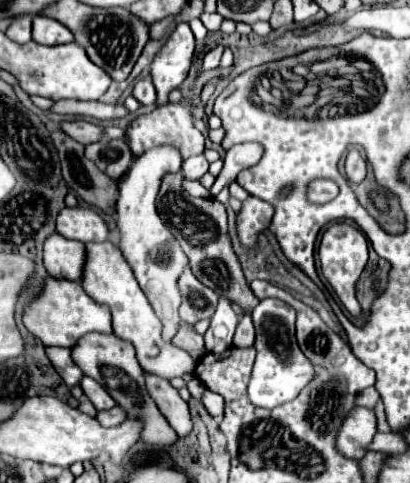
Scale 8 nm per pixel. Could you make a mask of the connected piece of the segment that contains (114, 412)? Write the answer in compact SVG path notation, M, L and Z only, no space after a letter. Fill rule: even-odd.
M115 406L111 410L97 412L97 420L99 420L101 426L117 426L117 424L121 424L125 420L125 412L119 406Z

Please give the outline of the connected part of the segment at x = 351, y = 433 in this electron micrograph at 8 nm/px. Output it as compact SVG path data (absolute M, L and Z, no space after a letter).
M357 406L345 418L339 434L337 434L337 448L347 458L361 460L367 454L367 448L377 434L377 416L375 410Z

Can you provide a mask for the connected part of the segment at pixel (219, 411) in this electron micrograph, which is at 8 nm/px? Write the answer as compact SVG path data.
M207 390L205 394L203 394L203 406L207 408L207 412L213 416L213 418L217 418L217 420L221 420L223 418L223 406L225 406L225 400L223 400L223 396L219 396L219 394L215 394L215 392L211 392L211 390Z

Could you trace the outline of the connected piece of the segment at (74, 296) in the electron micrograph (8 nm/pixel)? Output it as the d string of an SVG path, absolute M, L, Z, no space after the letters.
M49 278L43 294L25 308L23 324L45 346L73 348L77 340L89 332L113 334L111 312L107 306L101 306L93 298L89 298L79 282L57 282L55 278Z

